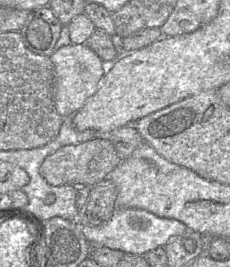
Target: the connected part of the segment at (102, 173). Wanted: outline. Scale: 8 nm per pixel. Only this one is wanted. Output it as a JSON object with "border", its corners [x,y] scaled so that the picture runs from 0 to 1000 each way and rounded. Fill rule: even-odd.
{"border":[[[422,513],[335,543],[287,543],[196,592],[174,622],[178,659],[230,697],[409,697],[470,667],[530,607],[487,532],[461,513]]]}

